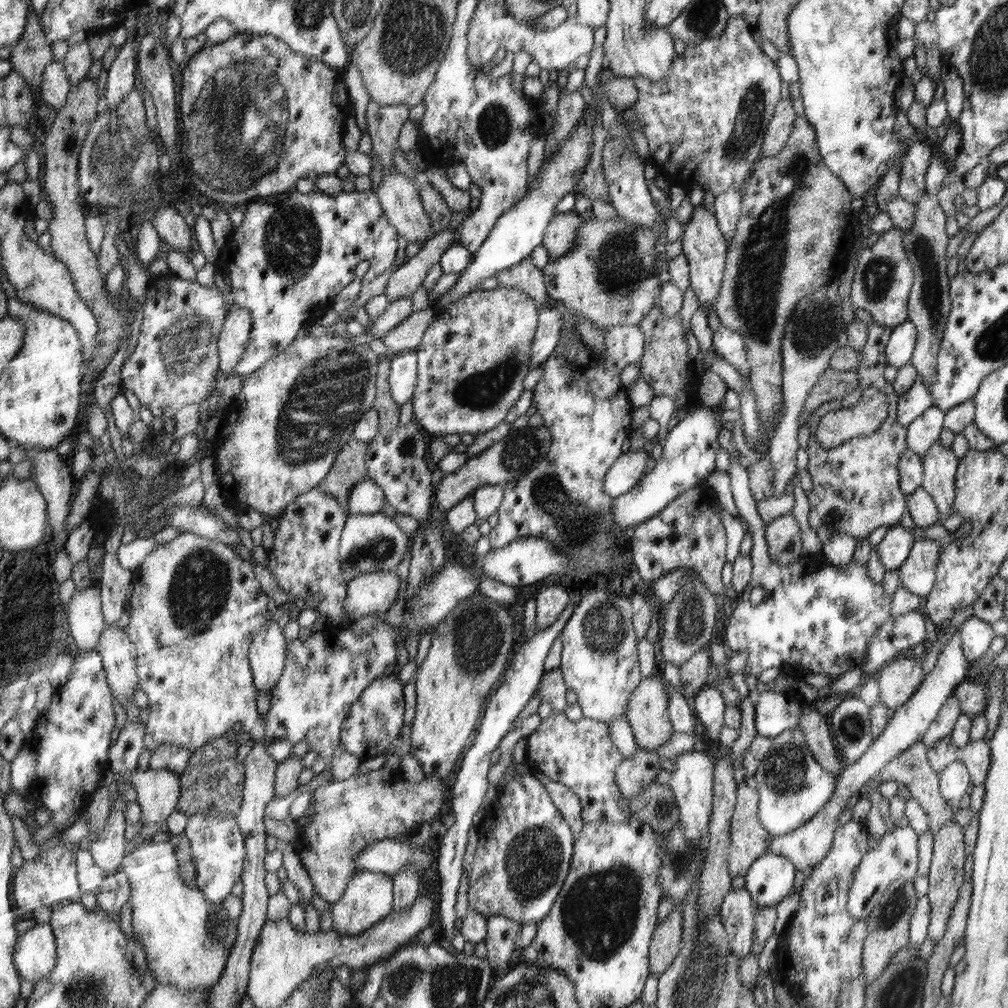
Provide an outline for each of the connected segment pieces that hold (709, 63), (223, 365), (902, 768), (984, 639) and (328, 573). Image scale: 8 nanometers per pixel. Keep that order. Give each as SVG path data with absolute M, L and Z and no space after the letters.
M736 16L734 20L727 21L727 25L720 36L707 38L700 44L687 44L686 52L677 55L675 63L671 67L671 74L663 82L655 83L653 80L639 76L631 78L634 86L638 89L638 98L632 107L629 107L622 113L622 117L627 122L638 122L638 124L642 122L642 126L639 128L641 128L648 140L652 162L662 175L667 176L670 187L680 184L684 187L686 194L690 194L693 186L698 185L702 186L702 190L705 193L712 192L716 198L730 188L738 186L740 189L742 184L751 178L751 172L754 170L755 164L759 162L758 158L761 158L760 152L763 151L762 140L764 140L768 123L774 114L777 104L782 100L780 97L782 96L780 86L782 86L783 81L782 74L777 69L777 66L762 52L760 46L753 39L753 29L754 27L748 25L741 16Z
M237 305L228 309L227 319L223 330L219 334L219 372L231 374L234 367L240 362L247 350L247 343L251 338L251 327L254 318L251 312Z
M921 740L891 760L879 775L883 782L896 780L898 784L904 784L910 790L910 796L918 801L924 812L927 812L929 830L933 835L947 822L956 821L954 813L952 813L951 803L942 798L940 794L939 774L930 766L927 759L927 746Z
M974 616L967 619L956 631L961 636L964 654L970 663L988 652L995 637L992 625Z
M314 487L288 504L284 512L274 533L274 546L267 553L271 574L288 593L295 611L313 608L332 626L350 626L352 622L343 612L347 584L339 559L341 533L348 516L346 507Z

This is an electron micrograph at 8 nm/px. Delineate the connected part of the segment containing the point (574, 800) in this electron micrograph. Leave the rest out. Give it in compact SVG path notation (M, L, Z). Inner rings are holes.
M540 772L534 773L535 777L546 787L552 802L562 813L564 820L570 825L572 832L578 834L584 825L581 817L582 805L579 796L569 786L554 782Z

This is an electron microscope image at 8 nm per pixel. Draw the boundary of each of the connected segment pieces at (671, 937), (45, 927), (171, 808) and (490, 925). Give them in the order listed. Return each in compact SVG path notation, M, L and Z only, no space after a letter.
M682 906L676 907L672 914L656 927L650 946L650 971L661 975L669 968L680 952L682 944Z
M35 924L20 936L15 961L20 976L38 982L51 975L58 959L58 945L49 924Z
M137 769L121 777L129 781L140 805L142 824L162 824L176 810L182 792L181 776L171 769Z
M502 916L487 918L487 961L494 971L511 969L518 953L516 941L521 934L521 925Z

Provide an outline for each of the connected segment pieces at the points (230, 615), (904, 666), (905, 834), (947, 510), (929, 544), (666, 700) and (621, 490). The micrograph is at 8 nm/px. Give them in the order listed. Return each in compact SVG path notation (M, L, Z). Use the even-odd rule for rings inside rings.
M190 532L182 533L171 542L154 547L154 550L146 556L143 564L136 568L133 585L133 593L127 606L130 623L125 631L135 646L139 688L147 694L150 703L148 720L145 724L145 747L154 751L161 744L175 744L192 752L206 746L214 738L231 732L236 722L241 724L243 731L249 734L251 739L264 739L267 734L266 720L261 714L258 714L256 707L257 689L250 663L250 648L255 635L271 620L272 614L268 610L268 594L264 593L262 596L262 588L252 572L252 564L240 560L238 554L234 554L230 550L230 546L224 542L208 540L208 538Z
M901 656L887 664L875 675L882 702L896 710L906 704L921 687L924 670L916 659Z
M896 827L875 843L862 857L861 863L854 871L852 885L848 889L847 908L854 919L867 919L876 907L878 900L896 880L912 881L918 870L918 836L911 827Z
M938 440L927 455L922 455L922 463L923 478L921 487L925 488L928 491L928 494L930 494L930 496L934 499L937 511L944 516L950 516L955 512L953 509L956 496L956 485L954 482L960 459L956 457L956 454L952 448L944 448L941 441Z
M915 540L915 546L903 566L899 568L902 587L925 597L936 580L940 543L932 540Z
M656 673L640 681L631 694L625 717L641 748L654 752L672 738L670 696Z
M651 443L639 452L628 451L612 465L604 480L604 492L613 499L630 492L647 472L646 463L657 453L658 444Z

